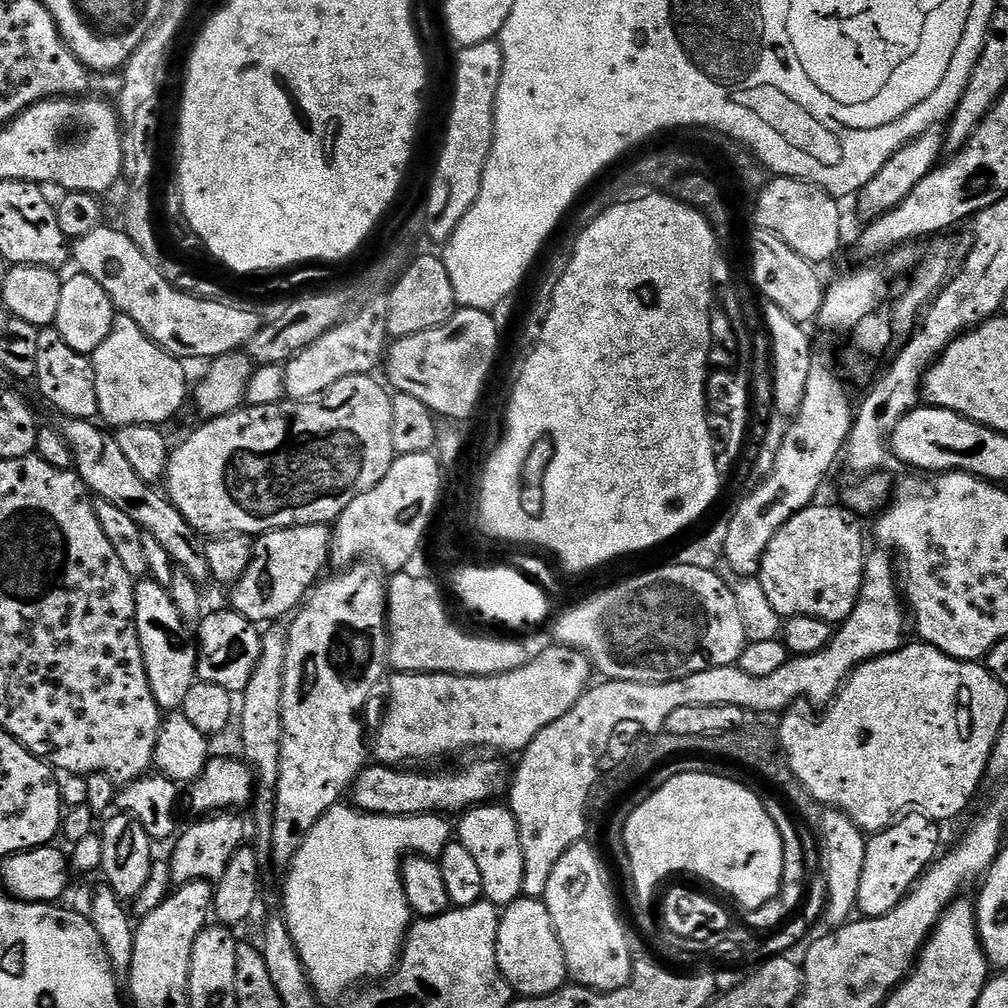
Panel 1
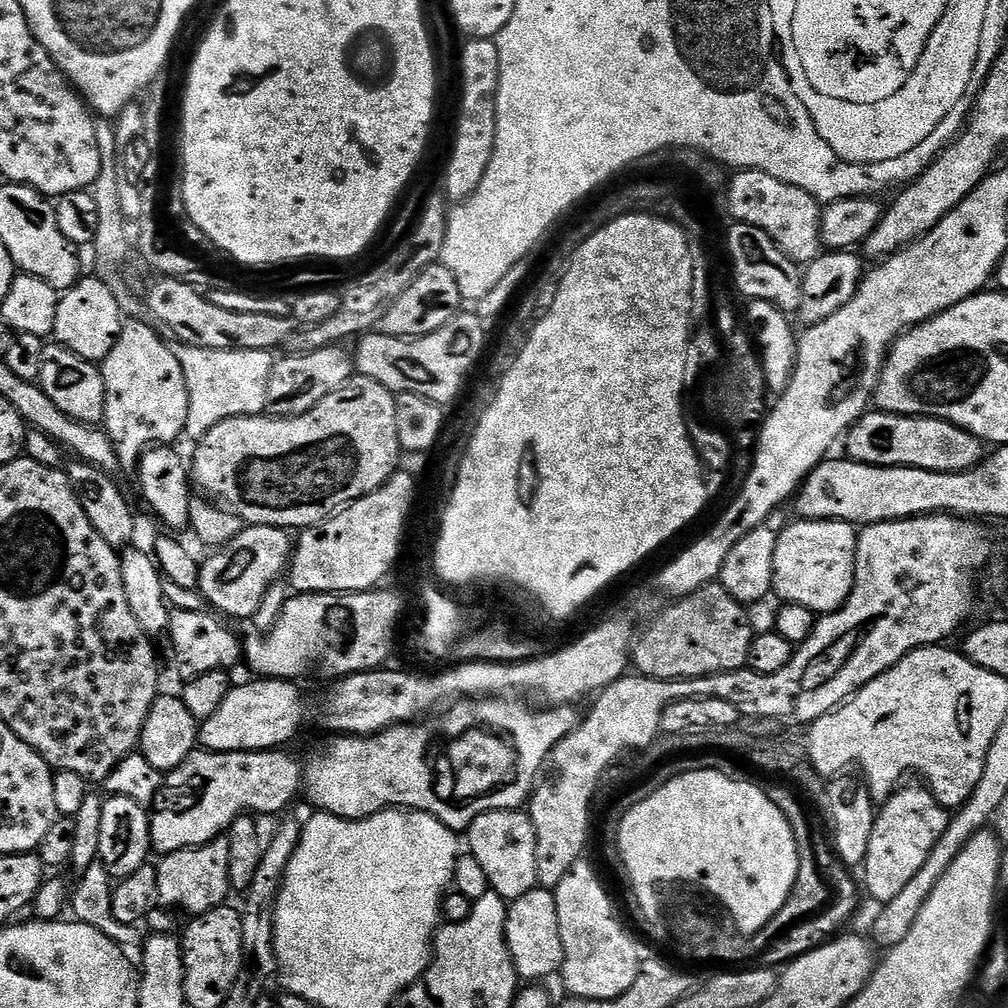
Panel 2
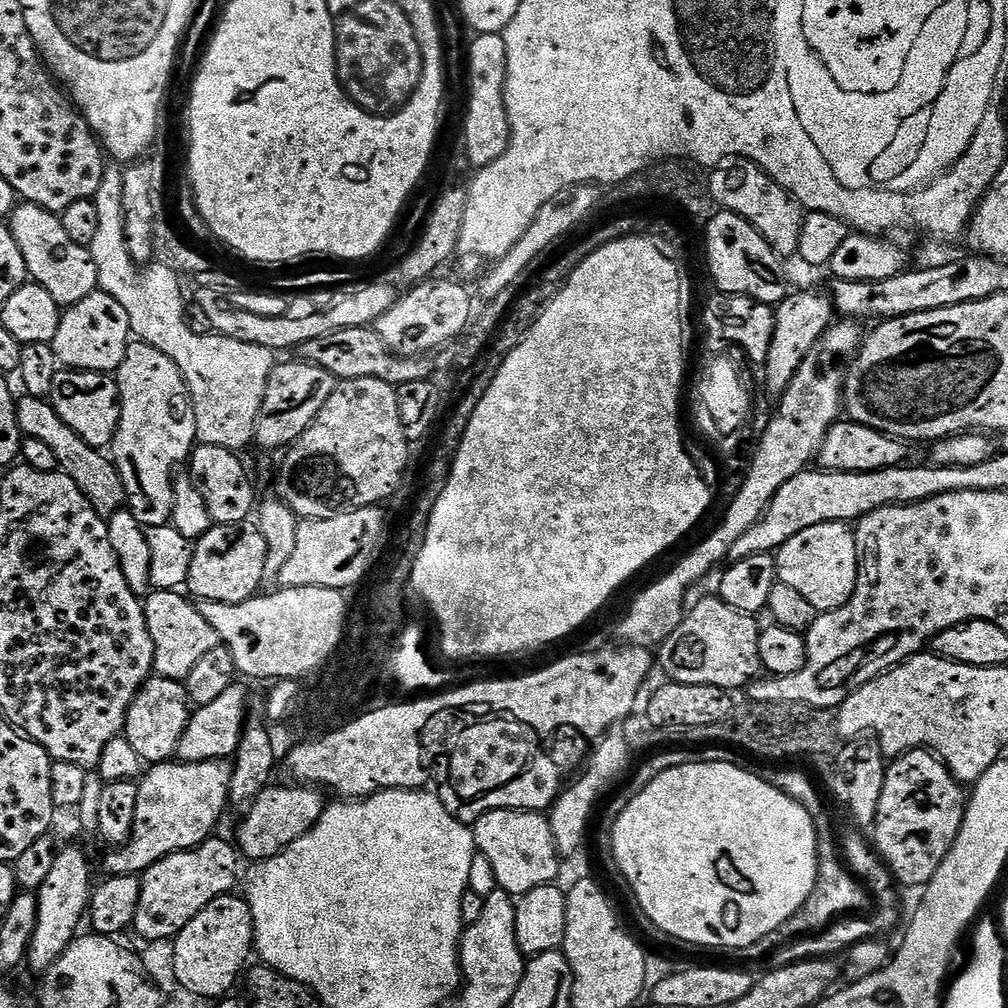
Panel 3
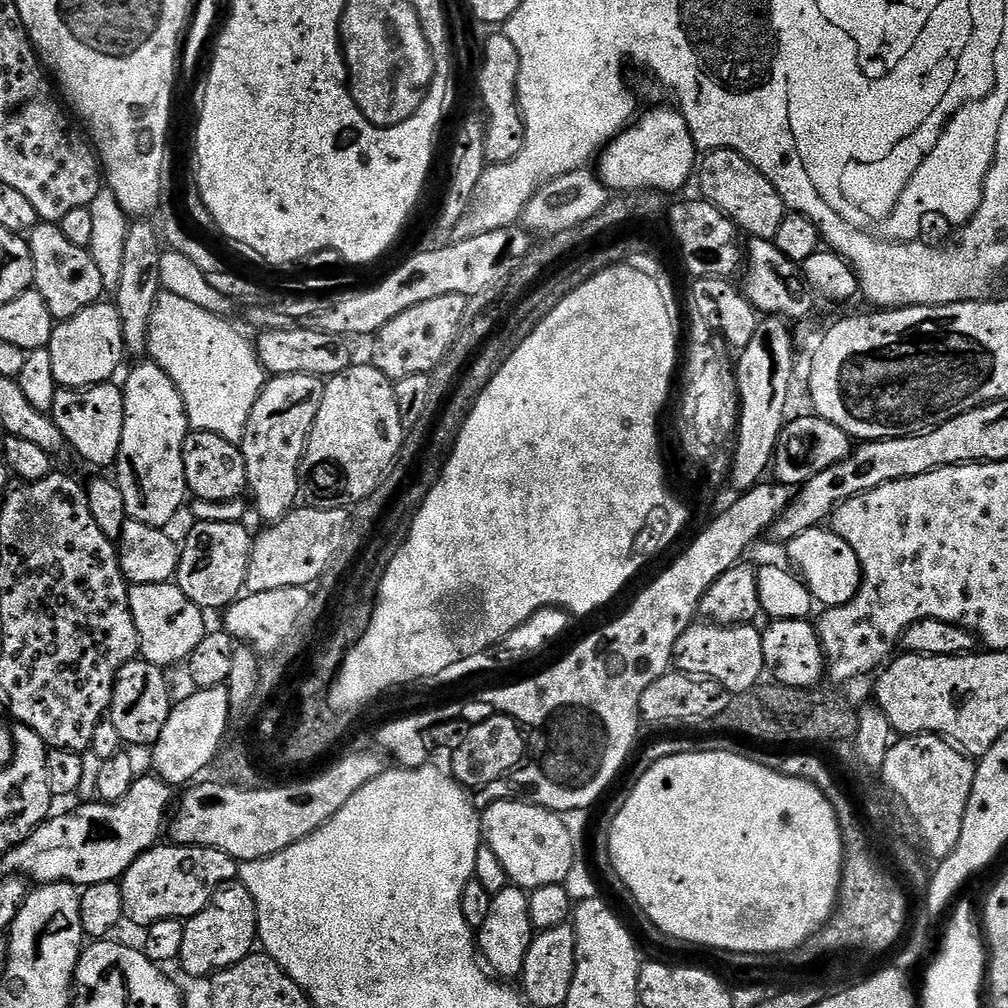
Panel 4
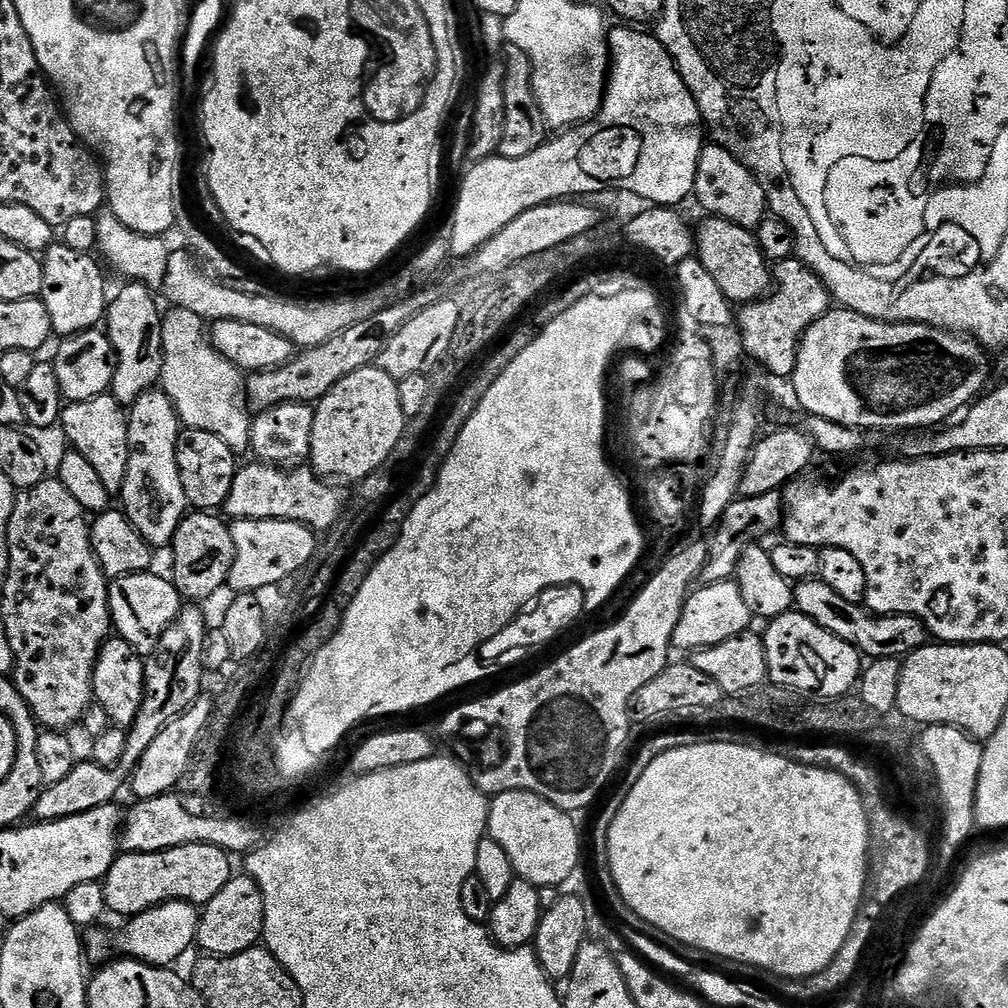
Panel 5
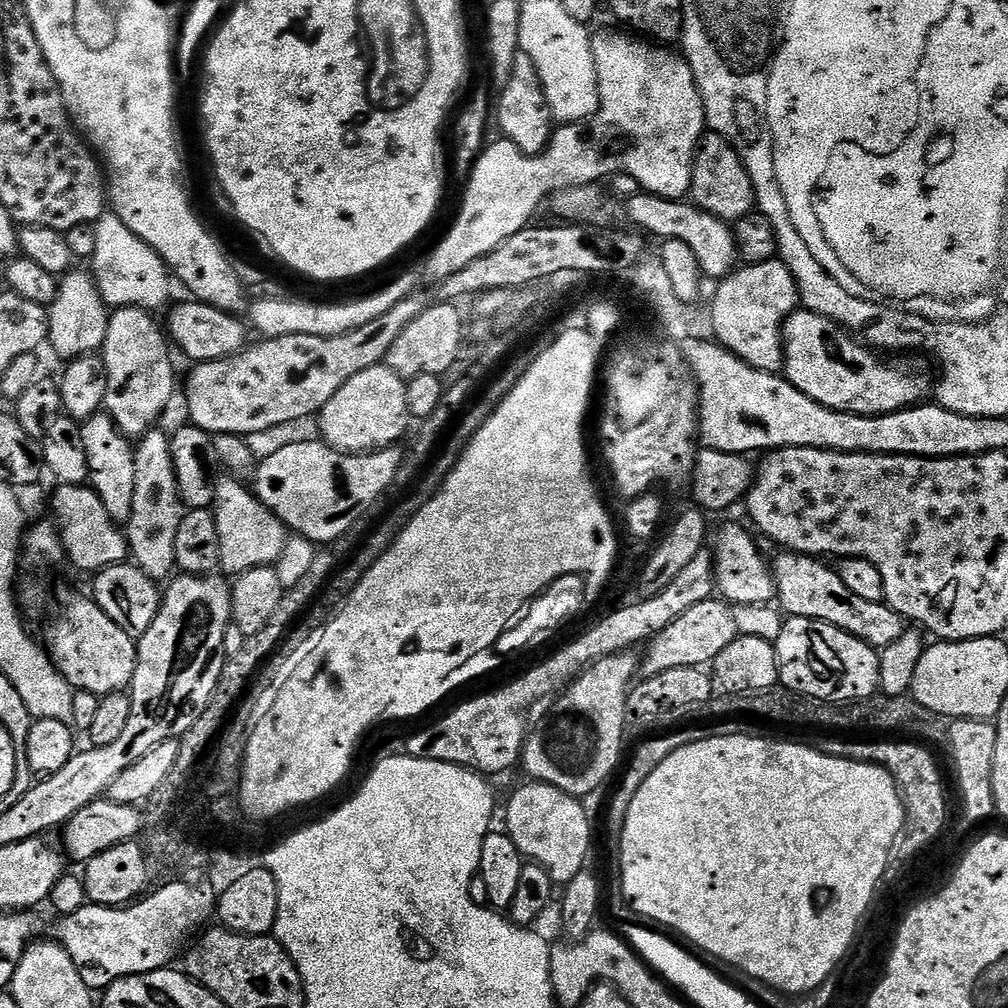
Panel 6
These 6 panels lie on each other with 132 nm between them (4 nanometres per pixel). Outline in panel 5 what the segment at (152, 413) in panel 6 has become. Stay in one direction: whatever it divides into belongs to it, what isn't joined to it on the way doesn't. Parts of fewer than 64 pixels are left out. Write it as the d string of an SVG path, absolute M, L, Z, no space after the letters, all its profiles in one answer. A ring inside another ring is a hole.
M128 282L120 293L111 297L106 313L106 331L110 342L116 351L116 373L114 374L114 382L112 383L110 394L119 404L130 406L144 392L153 391L160 383L160 375L162 374L162 358L164 351L162 350L162 326L164 317L162 308L156 305L156 300L152 297L152 292L147 283L144 282Z

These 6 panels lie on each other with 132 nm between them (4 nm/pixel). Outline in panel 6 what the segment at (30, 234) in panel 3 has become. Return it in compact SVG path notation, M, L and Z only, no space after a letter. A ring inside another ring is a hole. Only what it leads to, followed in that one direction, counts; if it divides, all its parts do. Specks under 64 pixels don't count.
M73 270L59 277L56 297L48 308L47 343L61 356L61 361L99 353L104 346L110 308L100 296L91 271Z

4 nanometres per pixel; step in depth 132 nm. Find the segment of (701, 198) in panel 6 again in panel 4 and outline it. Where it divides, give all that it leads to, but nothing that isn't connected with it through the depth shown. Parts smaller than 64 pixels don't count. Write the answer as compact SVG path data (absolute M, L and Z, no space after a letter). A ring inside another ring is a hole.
M725 148L714 149L699 161L698 180L699 176L699 195L722 210L722 214L726 214L745 237L775 241L778 225L786 214L784 199L749 160L742 158L742 154Z

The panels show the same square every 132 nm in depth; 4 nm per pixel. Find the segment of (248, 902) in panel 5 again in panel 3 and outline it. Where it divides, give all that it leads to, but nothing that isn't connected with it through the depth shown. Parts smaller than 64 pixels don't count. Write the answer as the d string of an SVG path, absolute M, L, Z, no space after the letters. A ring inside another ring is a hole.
M236 895L214 898L214 902L210 902L206 910L198 913L170 944L173 948L171 975L176 976L176 984L181 989L202 995L211 1002L231 993L228 991L235 986L239 976L241 979L249 963L248 955L251 957L254 952L256 931L252 911L247 899L243 895Z

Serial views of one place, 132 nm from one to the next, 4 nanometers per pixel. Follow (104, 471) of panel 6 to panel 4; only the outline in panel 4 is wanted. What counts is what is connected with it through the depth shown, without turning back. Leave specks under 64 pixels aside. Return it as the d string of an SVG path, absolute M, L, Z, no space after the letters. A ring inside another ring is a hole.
M115 383L95 384L89 388L60 388L54 398L51 418L58 426L65 445L96 468L111 469L122 446L124 393Z

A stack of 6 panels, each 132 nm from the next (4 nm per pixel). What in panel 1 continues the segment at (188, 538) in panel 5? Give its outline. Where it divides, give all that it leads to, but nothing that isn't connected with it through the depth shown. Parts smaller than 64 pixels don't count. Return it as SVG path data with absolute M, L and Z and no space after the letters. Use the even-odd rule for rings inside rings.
M311 524L310 526L298 526L297 528L280 528L276 532L263 533L255 541L252 549L252 561L246 570L246 574L242 574L240 581L231 589L231 611L242 614L257 626L264 626L269 622L283 621L280 619L284 615L287 617L289 614L295 613L301 607L305 597L313 591L314 585L321 579L320 571L324 567L326 569L329 567L331 551L332 528L326 524Z

